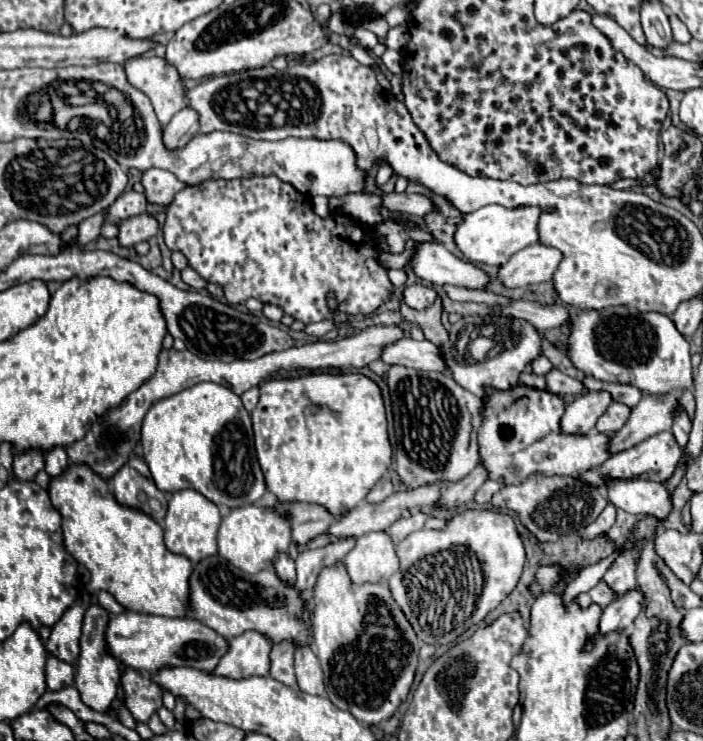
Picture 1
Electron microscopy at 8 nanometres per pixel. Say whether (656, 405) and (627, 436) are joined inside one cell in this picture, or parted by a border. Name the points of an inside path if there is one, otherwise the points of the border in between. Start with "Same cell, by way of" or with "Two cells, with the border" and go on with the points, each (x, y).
Same cell, by way of (645, 425)

